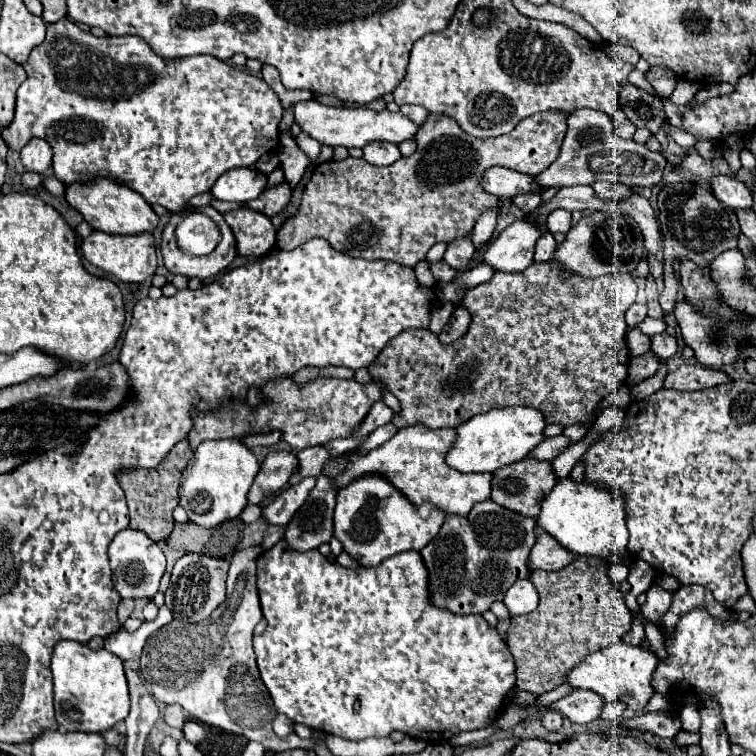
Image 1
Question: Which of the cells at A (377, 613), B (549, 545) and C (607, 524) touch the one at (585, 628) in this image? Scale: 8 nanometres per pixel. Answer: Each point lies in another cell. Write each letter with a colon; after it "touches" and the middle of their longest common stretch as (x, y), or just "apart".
A: touches (514, 662)
B: touches (556, 569)
C: touches (590, 556)

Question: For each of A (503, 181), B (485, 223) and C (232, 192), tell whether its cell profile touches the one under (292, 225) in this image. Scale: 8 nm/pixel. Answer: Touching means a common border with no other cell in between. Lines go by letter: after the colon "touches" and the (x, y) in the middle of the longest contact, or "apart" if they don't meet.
A: touches (501, 167)
B: touches (479, 218)
C: apart

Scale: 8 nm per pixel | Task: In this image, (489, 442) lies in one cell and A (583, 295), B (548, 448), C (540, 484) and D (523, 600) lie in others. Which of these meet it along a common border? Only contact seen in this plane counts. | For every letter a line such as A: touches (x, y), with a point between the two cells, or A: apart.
A: touches (507, 407)
B: touches (537, 446)
C: touches (512, 463)
D: apart

